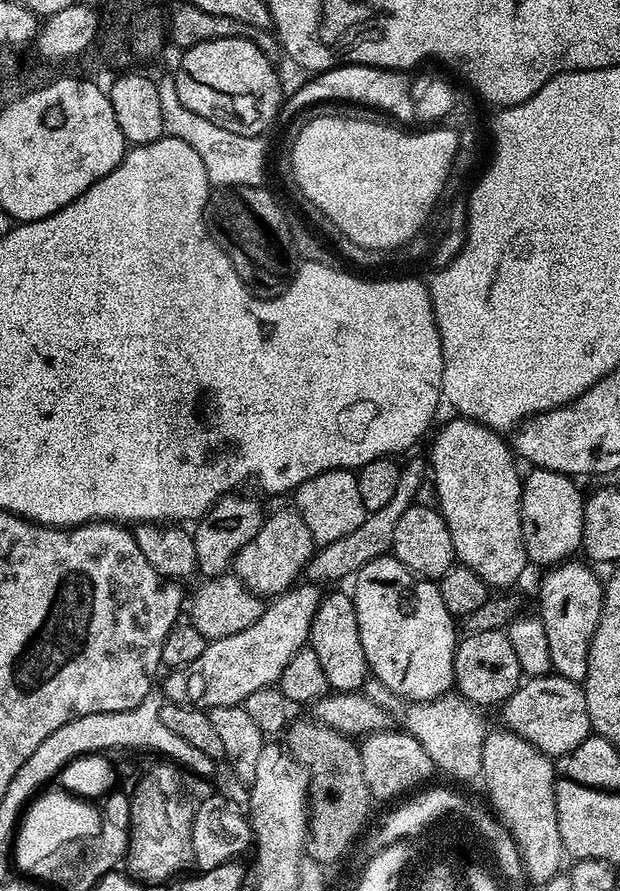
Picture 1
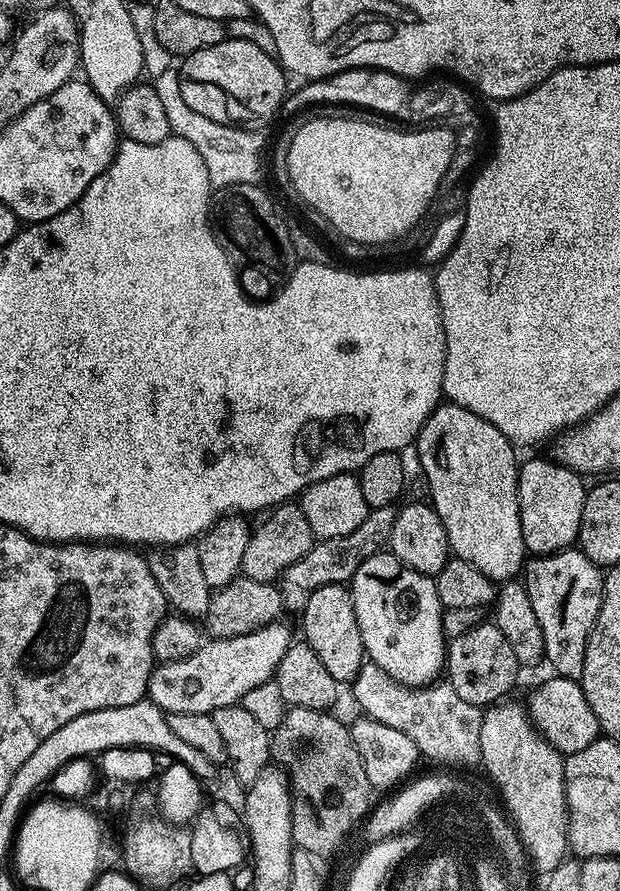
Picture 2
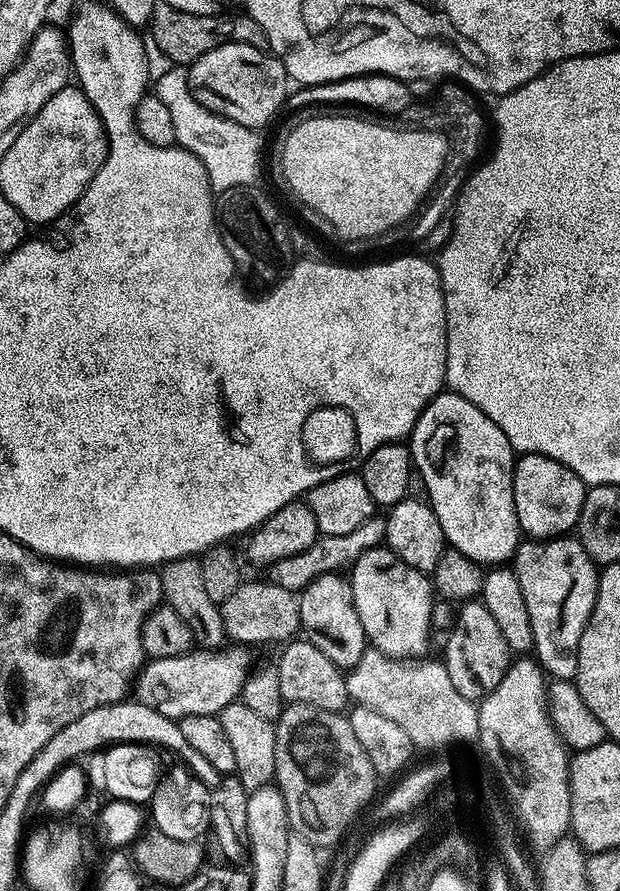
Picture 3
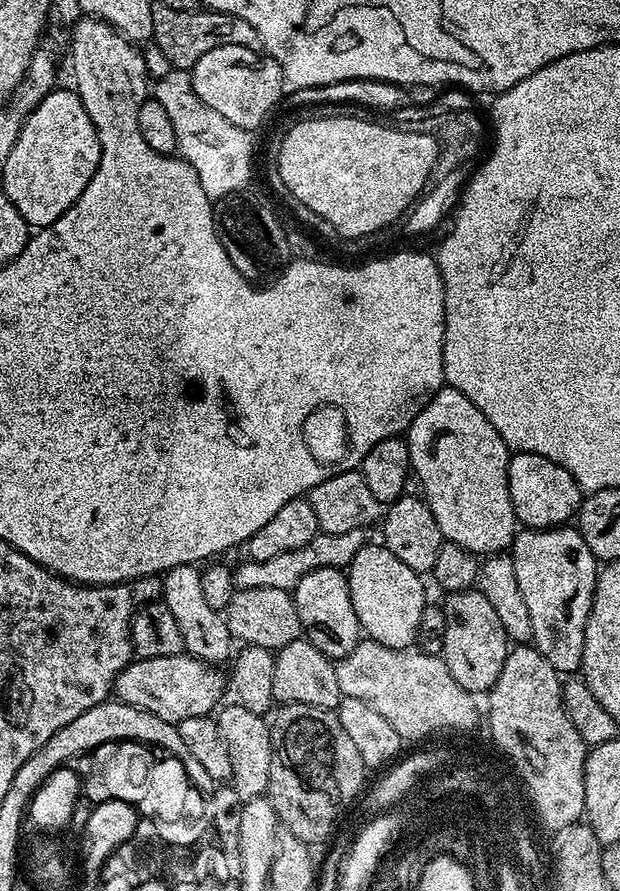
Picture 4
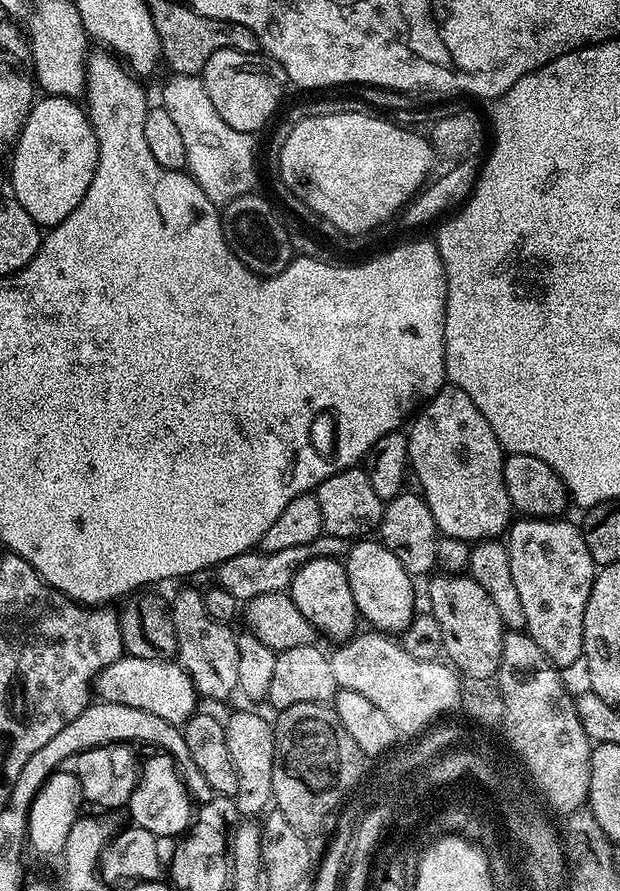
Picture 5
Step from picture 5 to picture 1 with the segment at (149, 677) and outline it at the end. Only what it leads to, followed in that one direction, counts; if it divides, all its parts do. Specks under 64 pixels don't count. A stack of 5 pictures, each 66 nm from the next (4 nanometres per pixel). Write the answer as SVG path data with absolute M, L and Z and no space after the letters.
M312 582L301 583L275 597L254 626L205 643L201 656L190 662L190 666L169 671L164 680L164 692L168 695L165 697L173 704L189 704L192 708L207 710L231 704L243 705L244 699L254 694L254 690L273 687L282 670L286 670L286 662L309 643L312 619L321 599L321 589Z

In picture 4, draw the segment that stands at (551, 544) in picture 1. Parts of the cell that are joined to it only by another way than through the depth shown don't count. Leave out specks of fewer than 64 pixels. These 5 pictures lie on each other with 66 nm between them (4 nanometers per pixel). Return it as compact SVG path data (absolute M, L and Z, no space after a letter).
M515 453L508 462L508 485L514 514L525 529L559 528L579 513L582 499L580 483L574 474L570 474L570 470L558 466L558 462L550 462L550 458L542 458L542 454Z

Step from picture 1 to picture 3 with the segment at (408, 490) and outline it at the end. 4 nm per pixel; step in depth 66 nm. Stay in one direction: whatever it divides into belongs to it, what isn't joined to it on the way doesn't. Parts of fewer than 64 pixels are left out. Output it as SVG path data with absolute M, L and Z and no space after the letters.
M373 514L366 522L362 522L362 526L350 530L350 534L317 535L316 541L310 546L306 546L306 550L271 564L267 569L267 579L273 584L282 586L282 590L290 590L299 594L306 586L310 586L310 582L314 582L314 578L318 578L322 574L343 573L345 570L351 569L352 565L358 562L358 558L362 558L362 554L366 554L366 550L379 548L385 543L385 534L385 517L380 514Z

